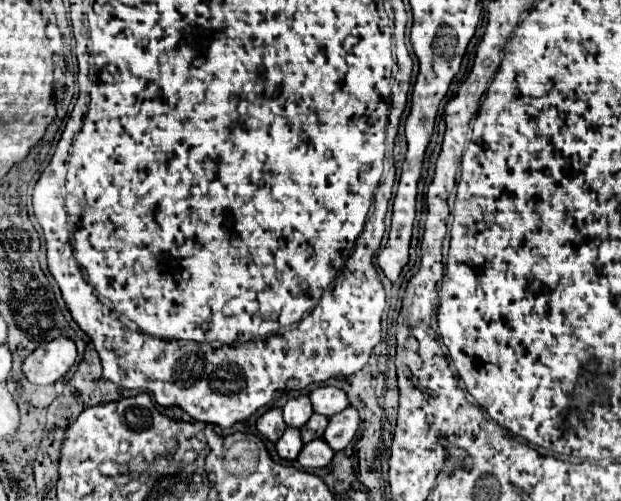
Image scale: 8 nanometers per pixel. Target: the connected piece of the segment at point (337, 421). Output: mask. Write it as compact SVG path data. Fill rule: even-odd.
M347 406L345 410L329 418L329 426L323 438L335 452L339 452L353 440L357 426L359 426L359 412L353 406Z

